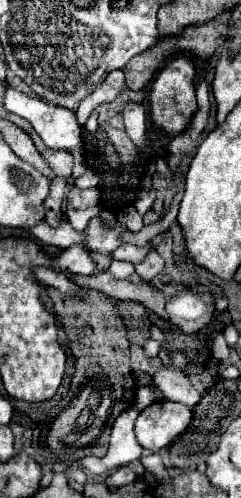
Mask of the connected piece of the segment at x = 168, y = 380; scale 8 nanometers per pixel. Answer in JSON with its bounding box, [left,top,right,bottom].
[153,368,201,408]

